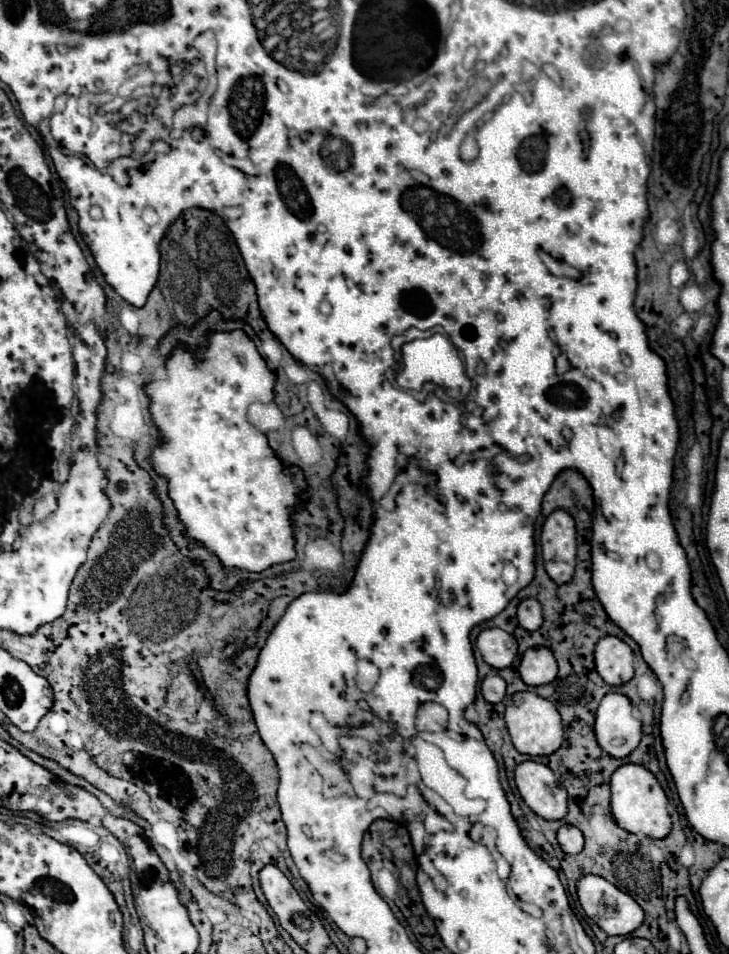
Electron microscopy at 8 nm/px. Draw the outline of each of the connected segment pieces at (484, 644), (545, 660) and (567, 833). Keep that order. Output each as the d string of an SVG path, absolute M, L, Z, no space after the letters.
M500 628L484 630L478 636L476 646L478 646L484 662L488 662L492 668L498 668L498 670L508 668L518 654L516 638Z
M546 646L530 648L524 652L520 662L520 676L530 686L550 684L558 674L558 664L554 660L554 654Z
M572 824L560 826L560 830L558 830L558 842L560 842L564 854L578 854L584 848L584 836L582 836L582 832L576 826L572 826Z

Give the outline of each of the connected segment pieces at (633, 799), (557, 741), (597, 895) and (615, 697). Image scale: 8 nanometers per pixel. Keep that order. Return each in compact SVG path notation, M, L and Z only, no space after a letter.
M622 764L610 780L610 790L612 790L612 814L624 830L632 834L646 834L650 838L666 838L672 820L668 814L668 798L656 780L656 776L640 766L640 764Z
M518 692L508 700L506 728L510 732L510 738L516 746L516 750L522 754L528 754L528 756L550 756L564 742L562 720L560 720L556 706L550 700L546 700L534 692Z
M588 874L578 880L578 898L584 908L584 912L606 932L612 936L626 936L634 932L644 922L644 910L638 906L638 902L628 896L626 892L618 890L614 884L604 880L602 876Z
M620 692L606 694L596 712L594 732L598 744L614 758L626 758L634 748L638 748L642 722L634 716L630 698Z

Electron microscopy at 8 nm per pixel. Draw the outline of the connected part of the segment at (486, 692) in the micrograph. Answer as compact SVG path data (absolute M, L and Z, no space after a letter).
M496 674L496 676L486 676L486 678L482 680L482 684L480 684L480 692L482 692L482 696L484 696L486 702L496 704L496 702L500 702L500 700L504 698L504 694L506 694L506 682L504 682L498 674Z

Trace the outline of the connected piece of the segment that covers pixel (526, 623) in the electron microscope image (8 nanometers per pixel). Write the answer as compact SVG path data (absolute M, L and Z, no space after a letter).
M526 598L518 606L518 622L526 630L538 630L542 626L542 606L534 598Z

